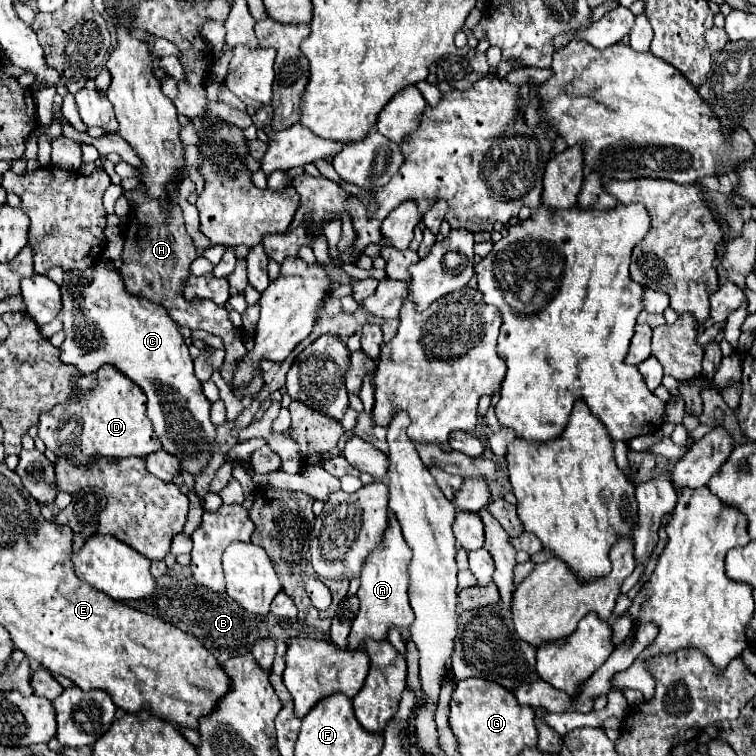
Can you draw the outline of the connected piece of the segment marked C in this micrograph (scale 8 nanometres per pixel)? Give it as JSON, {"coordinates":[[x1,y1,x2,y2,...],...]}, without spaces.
{"coordinates":[[98,261,82,271,74,269,64,273,60,291,62,291,62,323,66,333,66,339,60,347,62,361,74,365,82,375,98,371,100,365,112,365,122,375,126,375,148,397,150,421,154,425,156,435,162,441,162,447,180,459,182,471,200,475,206,463,210,461,216,427,210,421,210,403,202,393,202,383,194,375,188,345,184,343,178,325,170,319,166,309,162,305,150,303,146,297,128,293,124,289,120,273,110,269,106,261]]}

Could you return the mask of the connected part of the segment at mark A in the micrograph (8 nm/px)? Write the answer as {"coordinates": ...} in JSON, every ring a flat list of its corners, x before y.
{"coordinates":[[388,517,388,529,384,533,382,543,372,551,368,557,362,575,360,575,360,589,358,589,358,599,360,599,360,609,358,615,352,623,350,635,348,635,348,649,360,649,360,643,364,639,374,639,382,641,388,635,390,627,396,629,408,629,410,623,414,621,414,613,408,601,408,563,410,563,412,551,406,545,400,523,396,517]]}

